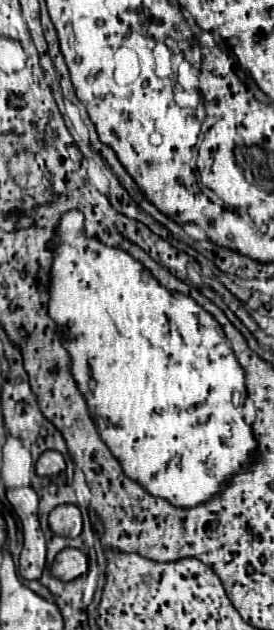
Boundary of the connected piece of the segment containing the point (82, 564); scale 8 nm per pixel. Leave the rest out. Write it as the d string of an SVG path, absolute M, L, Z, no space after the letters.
M64 548L56 554L56 560L52 564L52 576L70 582L82 574L88 572L88 558L78 548Z

